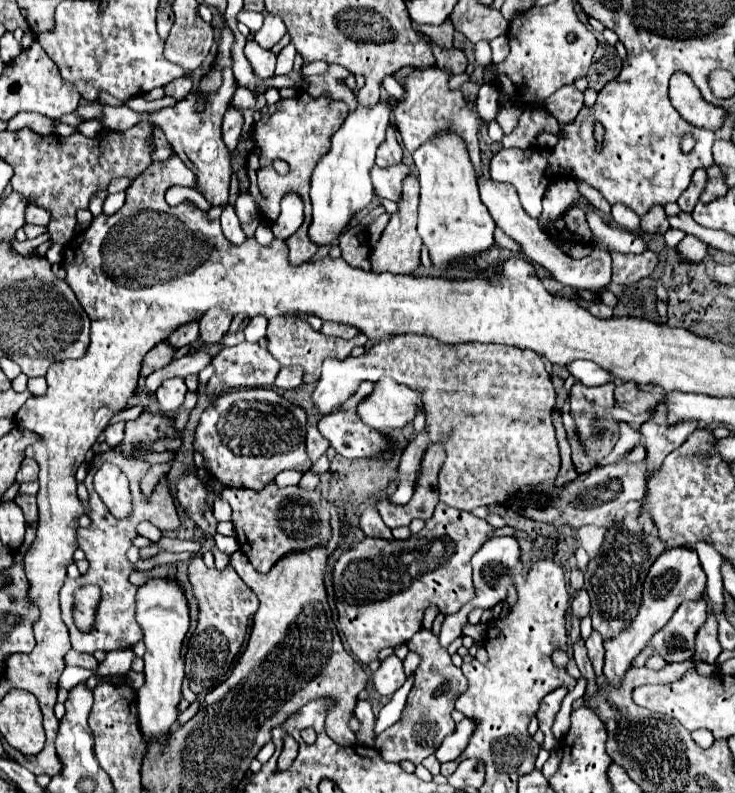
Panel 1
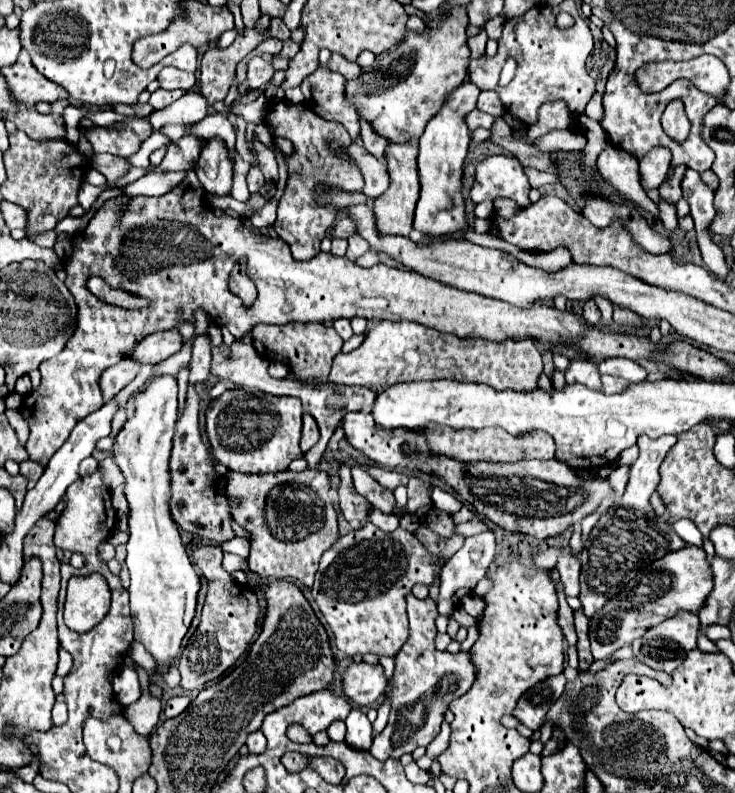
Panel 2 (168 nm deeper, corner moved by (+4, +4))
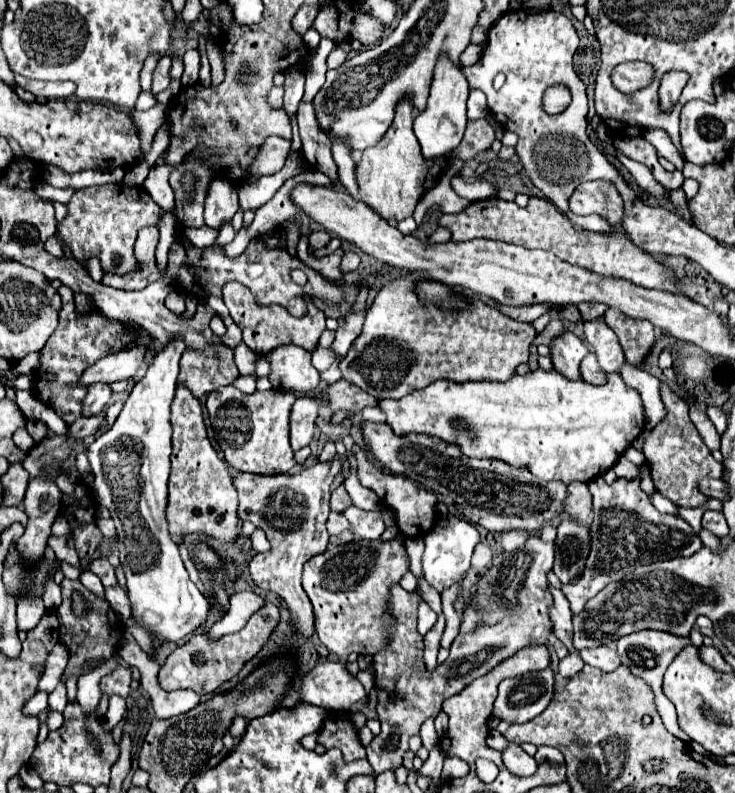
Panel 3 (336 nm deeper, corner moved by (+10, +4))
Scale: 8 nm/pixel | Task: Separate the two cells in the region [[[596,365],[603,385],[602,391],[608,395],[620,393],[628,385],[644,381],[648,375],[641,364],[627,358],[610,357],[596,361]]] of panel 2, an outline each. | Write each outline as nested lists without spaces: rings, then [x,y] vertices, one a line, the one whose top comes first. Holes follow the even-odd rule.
[[[610,357],[596,361],[596,365],[600,375],[616,376],[632,383],[644,381],[648,375],[646,369],[641,364],[627,358]]]
[[[600,375],[600,378],[603,385],[602,391],[608,395],[620,393],[620,391],[626,390],[628,385],[632,384],[632,382],[624,381],[623,378],[616,376]]]

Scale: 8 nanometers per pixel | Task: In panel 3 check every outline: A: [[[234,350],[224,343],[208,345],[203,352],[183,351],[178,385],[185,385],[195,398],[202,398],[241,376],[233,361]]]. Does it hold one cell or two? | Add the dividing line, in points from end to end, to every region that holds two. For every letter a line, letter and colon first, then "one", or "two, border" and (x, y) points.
A: one

